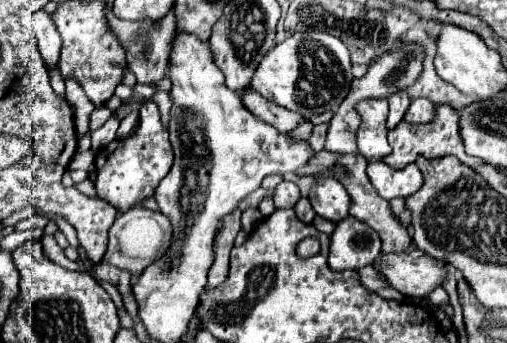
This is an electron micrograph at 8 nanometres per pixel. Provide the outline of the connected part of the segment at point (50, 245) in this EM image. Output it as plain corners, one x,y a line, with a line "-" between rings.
43,236
43,248
45,248
45,256
49,256
55,264
59,264
59,266
63,266
63,268
69,268
69,270
73,270
73,272
79,272
79,266
77,266
75,262
71,262
71,260
63,254
63,250
59,248
59,244
55,242
53,236

